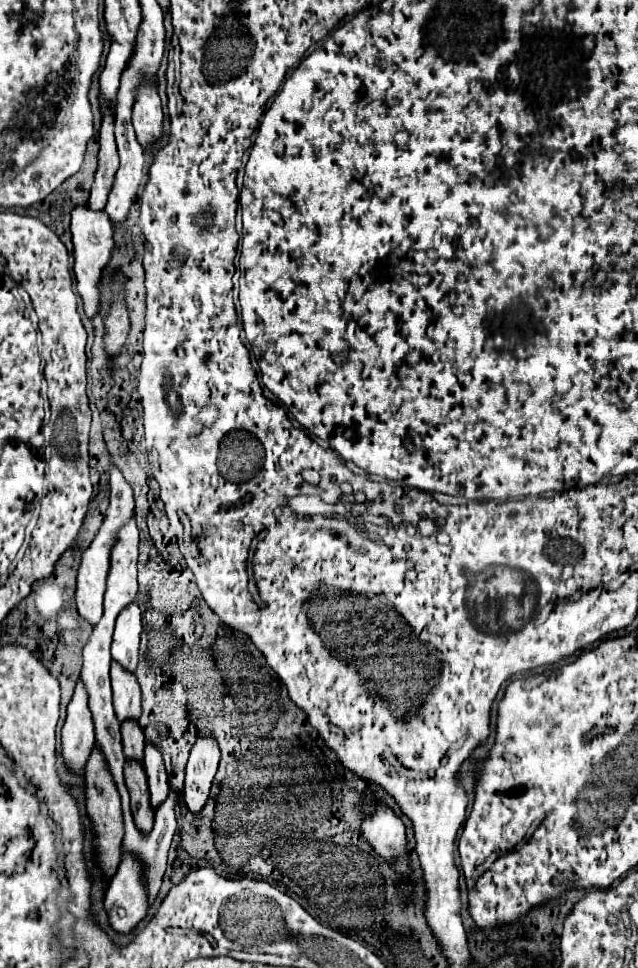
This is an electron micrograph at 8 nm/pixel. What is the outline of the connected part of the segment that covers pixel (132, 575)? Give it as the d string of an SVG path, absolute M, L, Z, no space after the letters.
M133 519L127 527L121 529L119 541L113 547L113 569L109 571L109 579L107 579L105 613L103 613L103 619L95 625L87 643L93 643L93 639L97 639L97 643L111 643L117 615L123 611L123 607L127 607L129 603L135 601L135 595L137 595L137 547L139 547L139 531L137 531L135 519Z

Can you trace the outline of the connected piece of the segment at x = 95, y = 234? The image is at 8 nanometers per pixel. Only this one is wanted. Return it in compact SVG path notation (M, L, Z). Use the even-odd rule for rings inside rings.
M77 207L73 209L71 215L71 233L73 233L73 245L75 245L75 279L77 279L77 293L83 299L83 309L85 315L93 321L93 317L99 313L99 305L101 305L101 291L99 291L99 283L101 283L101 275L105 271L105 267L111 261L113 249L115 249L115 241L113 241L113 225L109 223L109 217L99 211L89 211L89 207Z

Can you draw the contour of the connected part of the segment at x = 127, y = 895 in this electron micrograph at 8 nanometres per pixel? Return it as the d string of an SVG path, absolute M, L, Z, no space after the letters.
M121 857L121 865L105 893L109 927L117 933L131 933L147 915L147 891L143 867L135 857Z

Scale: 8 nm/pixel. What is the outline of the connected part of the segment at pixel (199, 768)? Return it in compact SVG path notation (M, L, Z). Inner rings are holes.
M213 737L197 739L187 763L183 789L183 801L191 813L199 813L205 807L217 765L219 765L217 741Z

